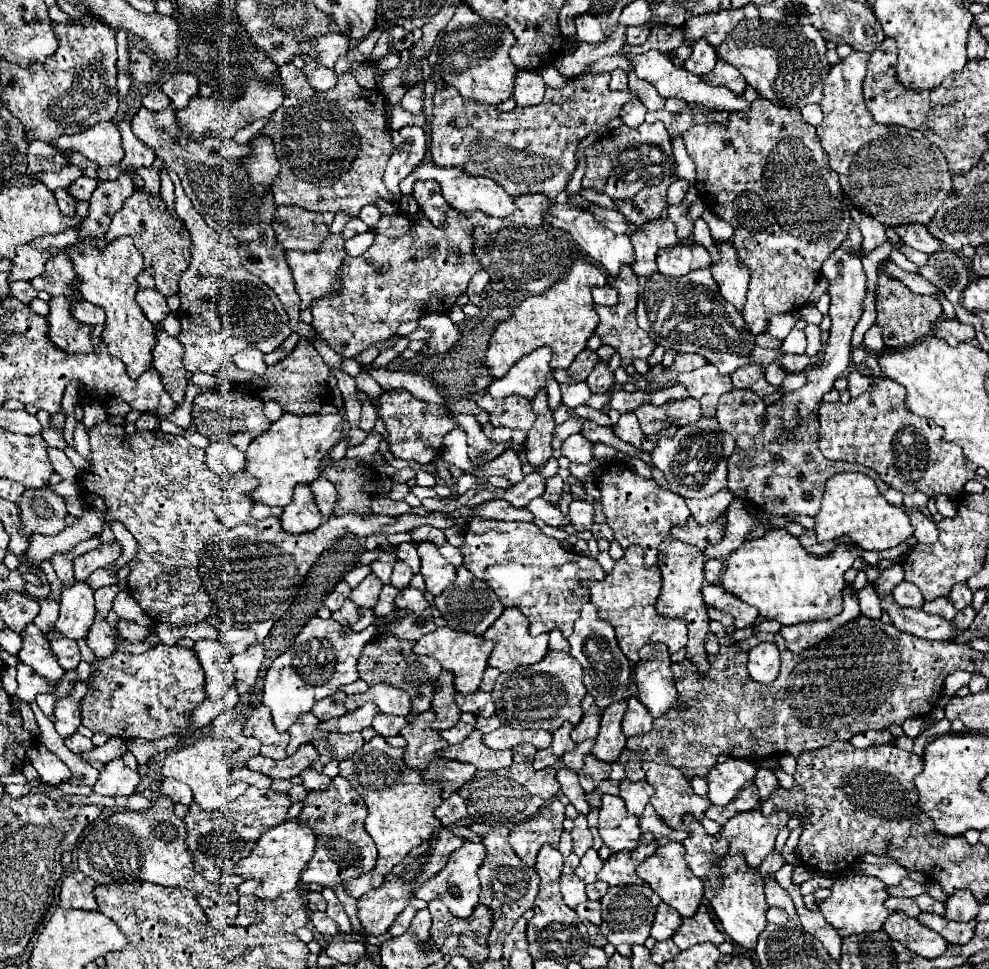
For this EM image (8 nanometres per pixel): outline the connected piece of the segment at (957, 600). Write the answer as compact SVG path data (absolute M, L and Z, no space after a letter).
M963 582L961 584L955 584L953 590L951 590L951 594L949 594L949 600L953 602L953 606L957 610L967 608L971 604L971 598L973 598L973 592L969 592L969 588L965 588Z

